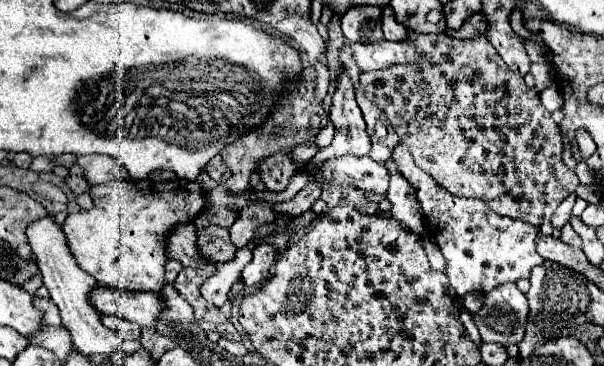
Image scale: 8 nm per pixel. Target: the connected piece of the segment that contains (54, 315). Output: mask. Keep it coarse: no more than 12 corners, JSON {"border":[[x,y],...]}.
{"border":[[33,299],[43,311],[43,325],[61,325],[61,315],[51,299]]}

